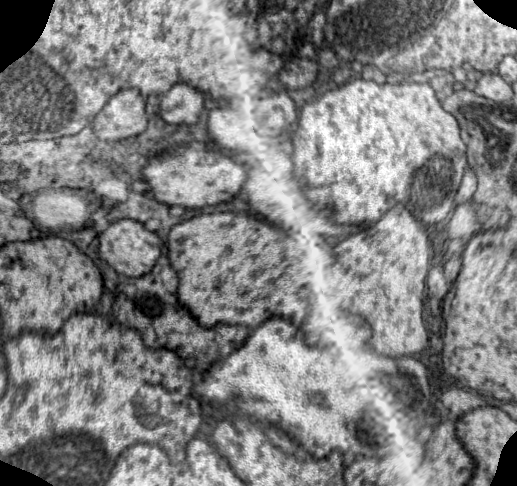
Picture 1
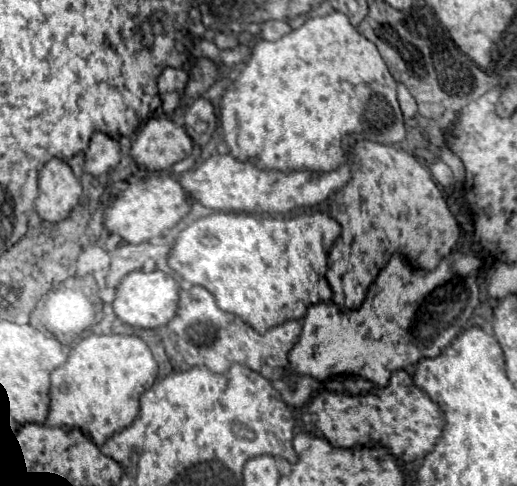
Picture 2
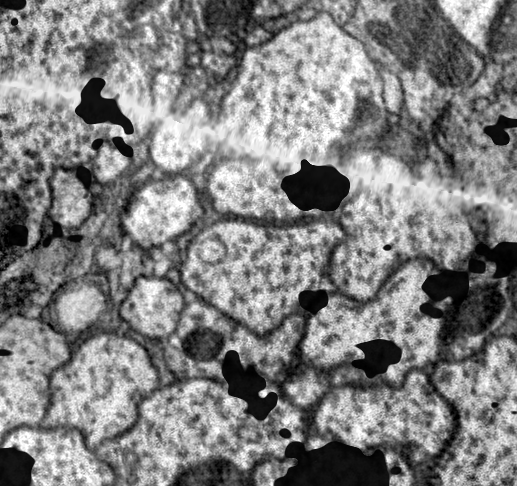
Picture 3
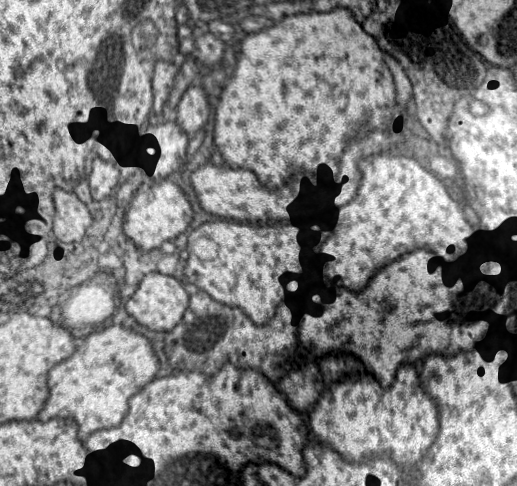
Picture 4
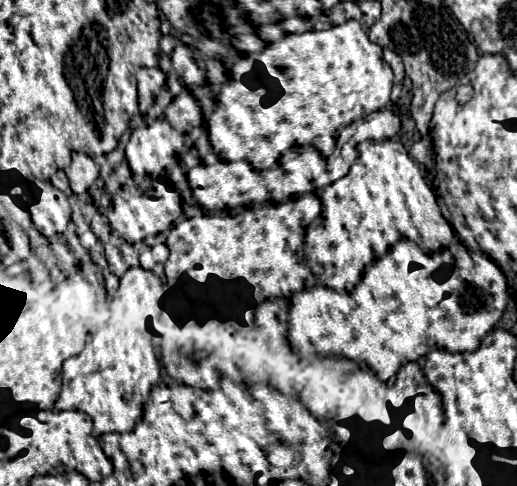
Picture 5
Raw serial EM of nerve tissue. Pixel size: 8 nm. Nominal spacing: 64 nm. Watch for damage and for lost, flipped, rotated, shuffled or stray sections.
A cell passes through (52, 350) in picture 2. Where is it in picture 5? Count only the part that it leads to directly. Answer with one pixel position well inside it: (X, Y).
(14, 369)

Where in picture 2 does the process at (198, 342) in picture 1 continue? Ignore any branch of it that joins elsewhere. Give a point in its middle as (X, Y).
(207, 335)

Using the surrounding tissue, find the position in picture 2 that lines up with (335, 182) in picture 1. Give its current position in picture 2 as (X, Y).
(279, 152)

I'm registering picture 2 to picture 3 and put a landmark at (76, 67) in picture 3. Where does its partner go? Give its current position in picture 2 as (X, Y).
(92, 62)

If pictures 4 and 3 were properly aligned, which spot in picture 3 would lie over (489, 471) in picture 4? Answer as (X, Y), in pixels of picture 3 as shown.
(515, 468)

